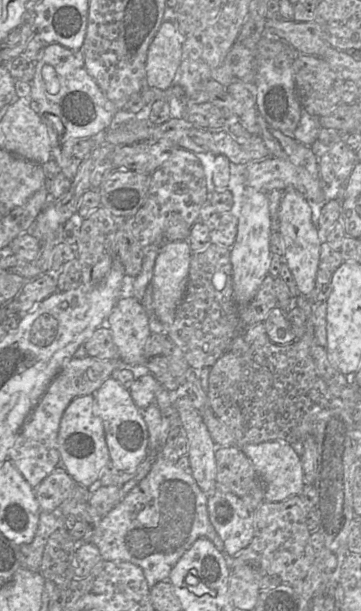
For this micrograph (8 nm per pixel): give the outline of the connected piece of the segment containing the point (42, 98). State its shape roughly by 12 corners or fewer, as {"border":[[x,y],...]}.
{"border":[[47,44],[30,105],[52,159],[72,179],[74,144],[122,108],[90,76],[82,49]]}

